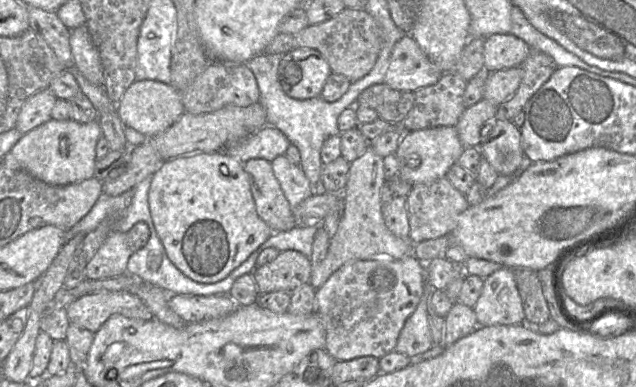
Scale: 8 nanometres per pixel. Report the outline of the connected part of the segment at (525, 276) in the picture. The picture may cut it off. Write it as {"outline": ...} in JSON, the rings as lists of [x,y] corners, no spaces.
{"outline":[[[512,268],[512,270],[522,300],[526,322],[545,323],[550,319],[550,311],[537,275],[538,271],[530,268]]]}

